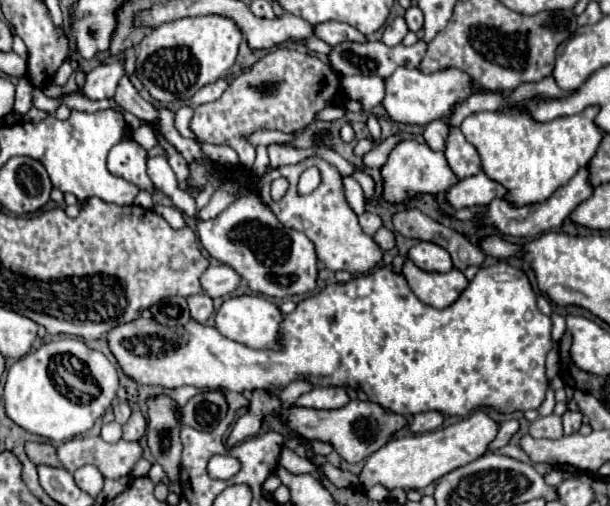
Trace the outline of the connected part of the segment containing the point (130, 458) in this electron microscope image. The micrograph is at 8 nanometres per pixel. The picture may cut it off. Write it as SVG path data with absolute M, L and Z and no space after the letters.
M100 436L94 438L72 438L56 450L60 464L74 472L84 464L94 464L104 478L122 478L142 458L138 442L118 440L114 444L104 442Z

